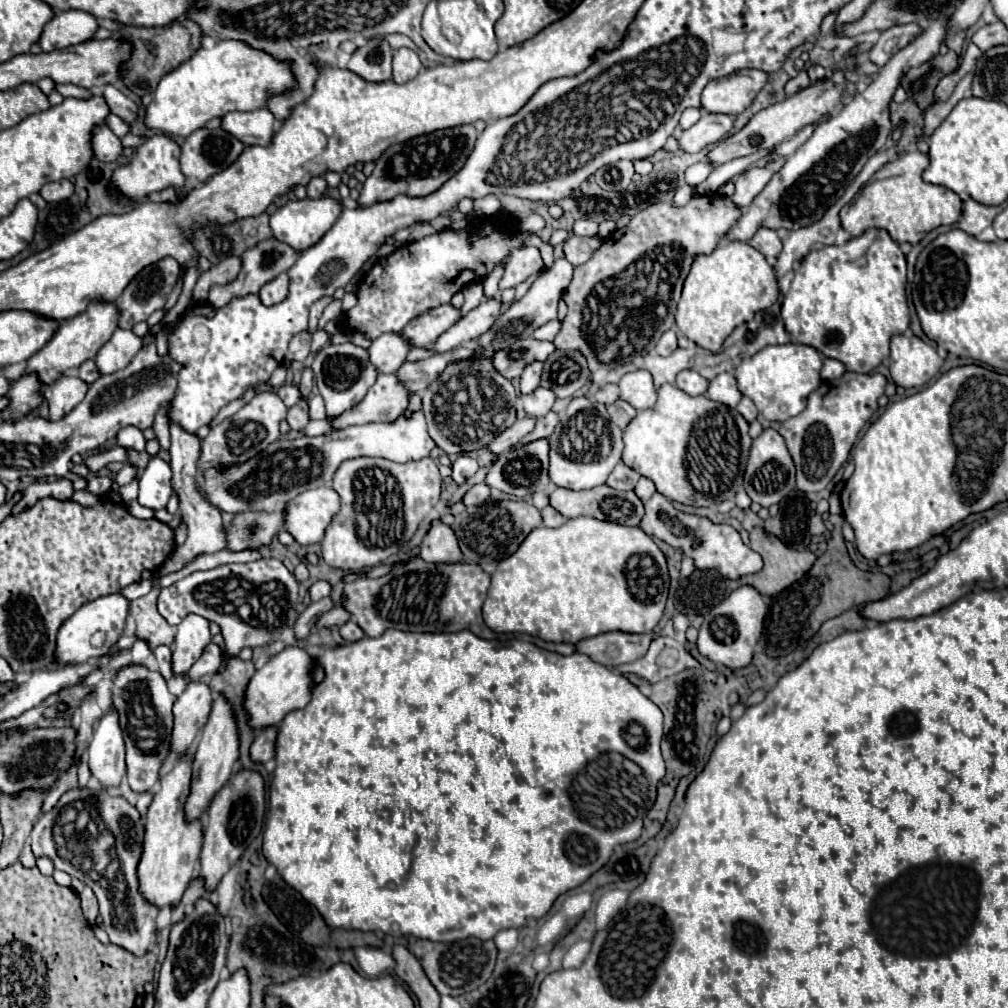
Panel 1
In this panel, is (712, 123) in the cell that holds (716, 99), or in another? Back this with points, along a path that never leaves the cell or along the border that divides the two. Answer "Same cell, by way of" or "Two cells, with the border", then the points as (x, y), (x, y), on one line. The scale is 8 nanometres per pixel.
Two cells, with the border (703, 110), (715, 114), (728, 114), (735, 116)

